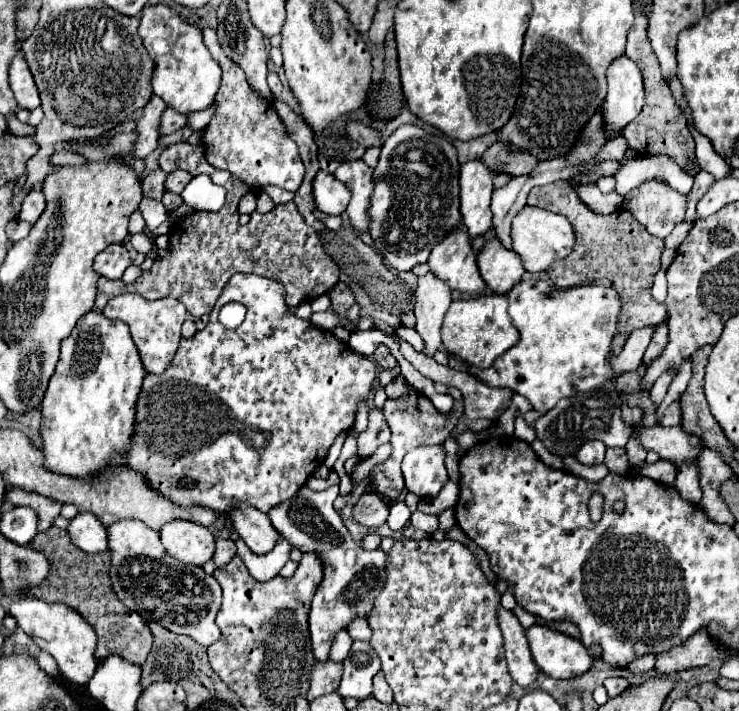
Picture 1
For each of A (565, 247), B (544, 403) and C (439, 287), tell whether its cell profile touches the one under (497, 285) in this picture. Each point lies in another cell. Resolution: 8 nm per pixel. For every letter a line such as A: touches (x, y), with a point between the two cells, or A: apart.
A: touches (520, 258)
B: touches (512, 287)
C: apart

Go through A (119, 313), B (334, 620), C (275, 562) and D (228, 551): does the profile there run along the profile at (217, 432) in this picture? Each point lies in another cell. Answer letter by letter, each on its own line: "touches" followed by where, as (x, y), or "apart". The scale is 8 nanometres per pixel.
A: touches (170, 363)
B: touches (287, 499)
C: apart
D: apart

